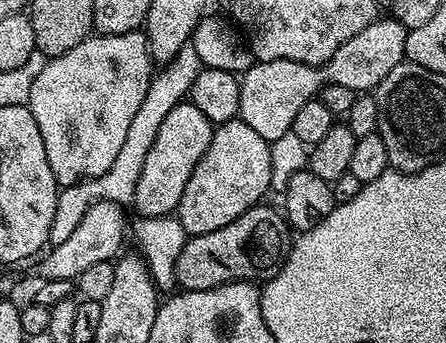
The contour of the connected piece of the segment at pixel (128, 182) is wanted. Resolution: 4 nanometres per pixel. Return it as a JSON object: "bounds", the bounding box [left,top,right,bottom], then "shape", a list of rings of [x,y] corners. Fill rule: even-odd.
{"bounds":[49,46,203,245],"shape":[[[190,46],[180,50],[175,60],[171,60],[161,70],[153,73],[148,94],[144,94],[144,102],[140,102],[140,110],[132,114],[132,122],[128,125],[128,135],[124,138],[124,146],[120,154],[116,154],[116,162],[112,162],[112,170],[100,174],[94,180],[84,180],[81,184],[74,184],[70,188],[62,188],[56,202],[56,214],[52,219],[49,243],[56,245],[64,242],[72,230],[76,229],[85,211],[98,200],[111,200],[125,205],[131,199],[136,190],[137,179],[140,178],[140,170],[143,169],[144,158],[152,147],[152,142],[163,125],[164,118],[171,113],[172,108],[185,101],[190,95],[192,82],[196,82],[196,74],[200,74],[203,64],[197,57],[196,50]]]}

